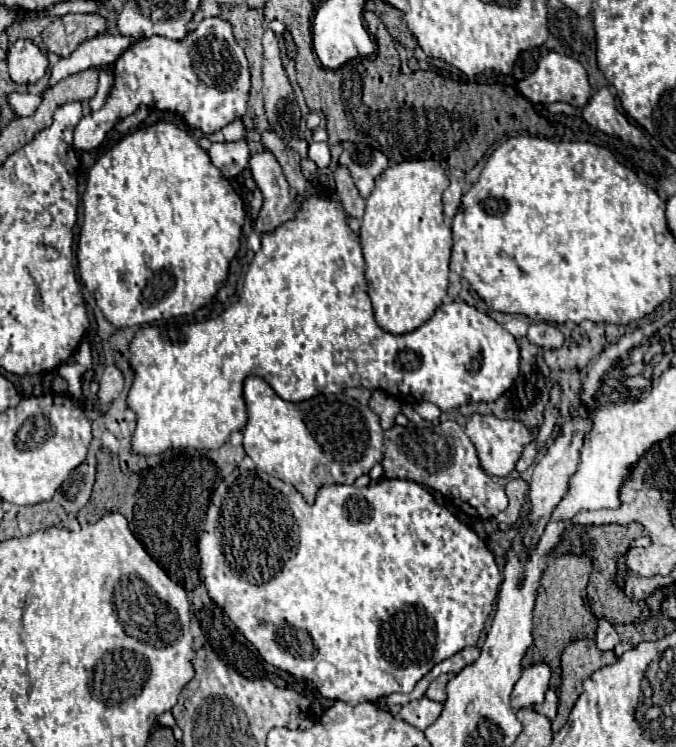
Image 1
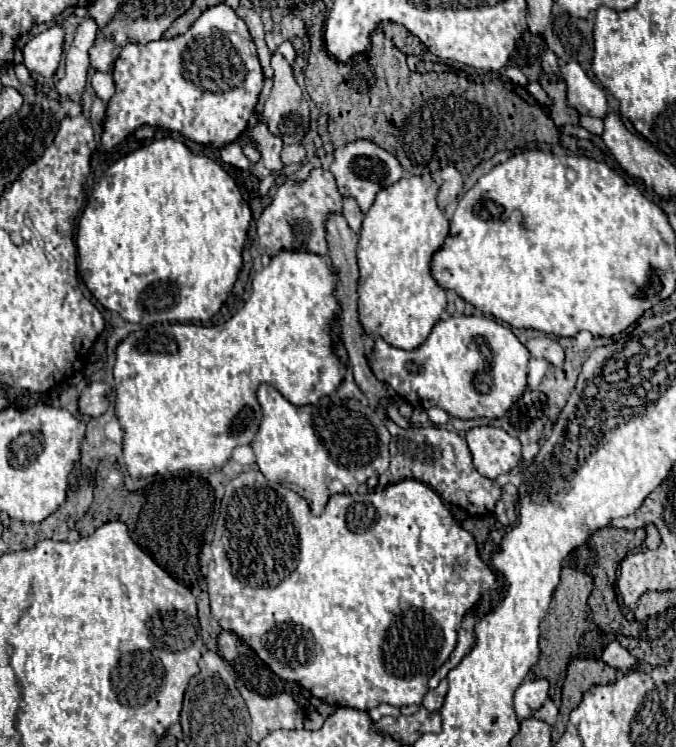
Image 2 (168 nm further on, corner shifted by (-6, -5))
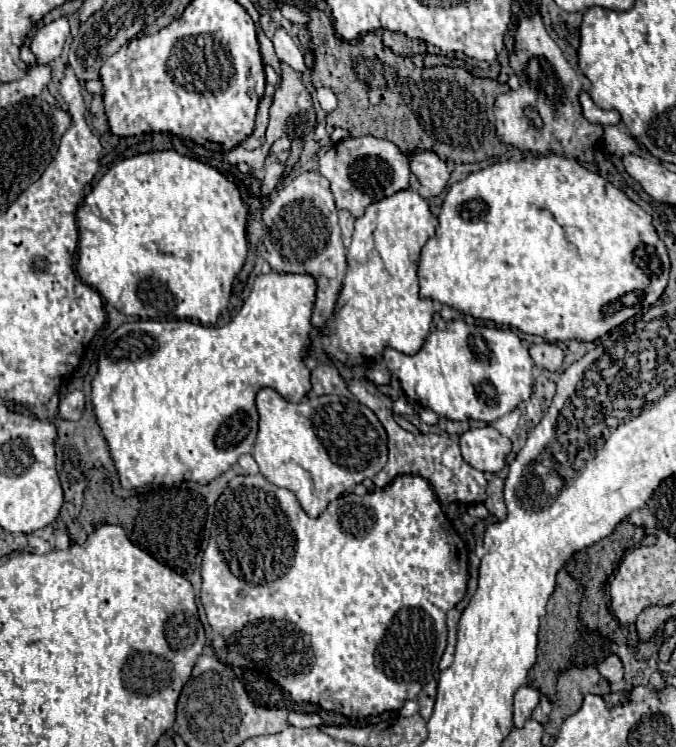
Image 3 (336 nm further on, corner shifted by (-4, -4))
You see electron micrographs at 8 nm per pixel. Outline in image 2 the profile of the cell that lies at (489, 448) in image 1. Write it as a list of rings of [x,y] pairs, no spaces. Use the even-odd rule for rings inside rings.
[[[474,427],[466,433],[466,441],[476,469],[488,479],[512,471],[522,459],[520,441],[502,427]]]

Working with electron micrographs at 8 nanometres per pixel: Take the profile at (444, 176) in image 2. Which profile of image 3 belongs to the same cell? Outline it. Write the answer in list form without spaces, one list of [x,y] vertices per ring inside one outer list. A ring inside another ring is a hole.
[[[408,150],[404,156],[410,162],[412,174],[418,178],[418,182],[430,190],[432,196],[438,196],[450,178],[448,164],[440,160],[434,152],[430,150]]]

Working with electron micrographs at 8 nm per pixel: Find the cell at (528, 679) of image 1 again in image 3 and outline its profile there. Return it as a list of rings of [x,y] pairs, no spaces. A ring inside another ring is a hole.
[[[530,686],[518,688],[518,692],[514,694],[514,726],[516,728],[524,726],[532,710],[538,706],[538,700],[540,700],[540,692],[536,688],[530,688]]]

